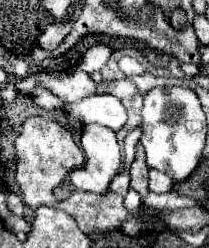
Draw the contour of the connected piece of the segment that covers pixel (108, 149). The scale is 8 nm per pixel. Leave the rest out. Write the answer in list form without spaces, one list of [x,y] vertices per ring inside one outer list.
[[[87,124],[83,128],[81,148],[85,152],[85,164],[71,172],[71,184],[83,192],[107,194],[113,176],[119,174],[123,164],[115,132],[99,124]]]

